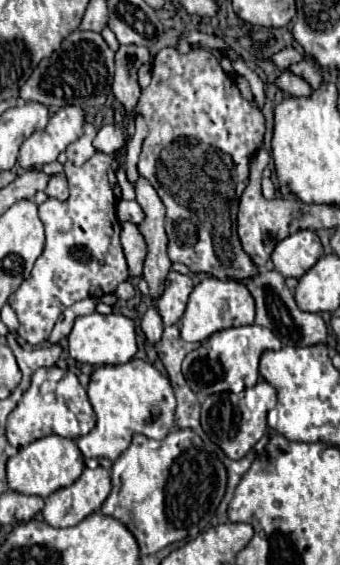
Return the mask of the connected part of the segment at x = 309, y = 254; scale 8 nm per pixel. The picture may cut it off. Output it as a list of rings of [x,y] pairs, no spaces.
[[[297,231],[289,235],[281,243],[277,243],[271,259],[275,263],[275,271],[283,277],[299,279],[305,271],[309,271],[319,257],[323,255],[323,245],[315,231]]]

